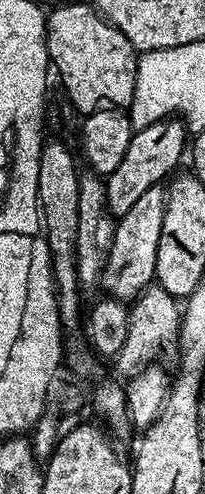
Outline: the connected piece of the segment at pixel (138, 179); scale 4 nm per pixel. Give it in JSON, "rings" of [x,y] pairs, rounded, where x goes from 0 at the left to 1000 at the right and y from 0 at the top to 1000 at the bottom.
{"rings":[[[810,239],[737,247],[737,255],[663,261],[639,279],[639,296],[620,296],[620,312],[600,312],[600,328],[561,336],[551,350],[512,364],[512,391],[532,411],[532,427],[585,441],[659,417],[663,405],[746,372],[785,372],[800,356],[849,346],[844,338],[912,308],[912,261],[898,243]]]}

